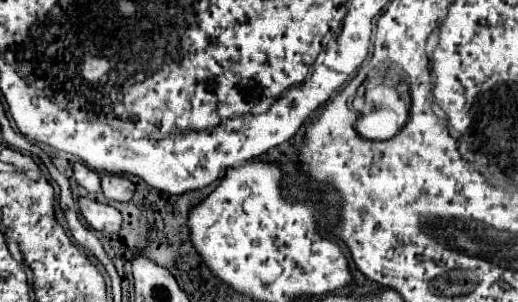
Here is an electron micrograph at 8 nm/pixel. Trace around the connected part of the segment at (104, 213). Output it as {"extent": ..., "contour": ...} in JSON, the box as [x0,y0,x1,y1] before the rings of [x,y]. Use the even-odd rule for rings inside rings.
{"extent":[79,197,121,233],"contour":[[[79,197],[79,213],[89,223],[91,229],[103,233],[117,233],[121,227],[121,213],[105,203],[97,203],[89,197]]]}

